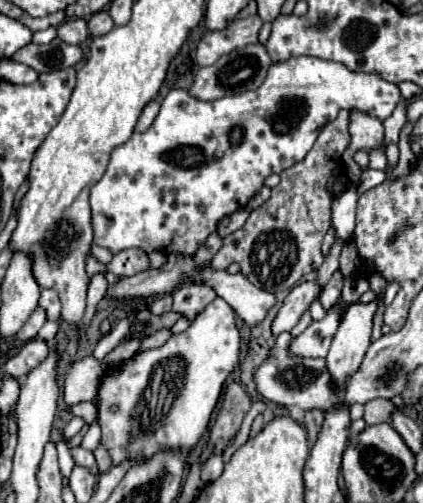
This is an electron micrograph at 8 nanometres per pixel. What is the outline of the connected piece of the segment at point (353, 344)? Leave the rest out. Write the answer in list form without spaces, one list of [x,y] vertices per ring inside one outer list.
[[[377,299],[373,303],[353,303],[341,321],[331,351],[327,353],[327,371],[335,385],[345,385],[359,369],[363,355],[369,347]]]

